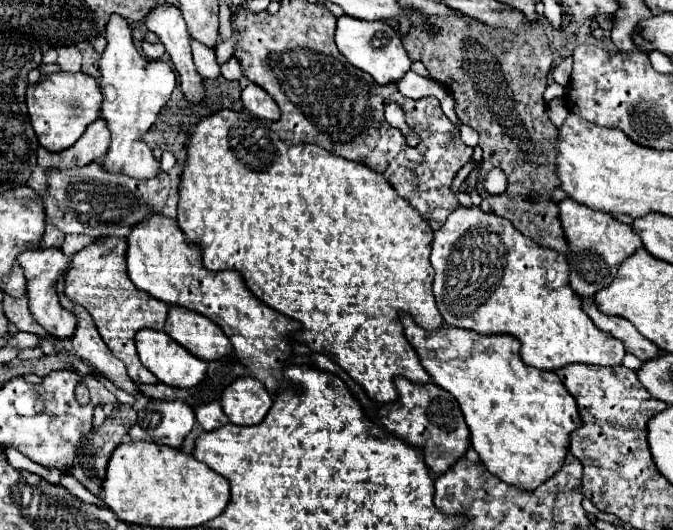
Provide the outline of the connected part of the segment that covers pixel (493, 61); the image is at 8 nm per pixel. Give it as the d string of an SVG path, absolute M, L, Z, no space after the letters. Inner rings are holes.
M448 18L438 38L430 38L428 34L422 34L422 30L410 30L402 42L408 56L412 60L424 62L424 66L430 72L430 78L434 78L436 82L444 84L450 90L450 94L456 100L458 118L478 132L480 148L484 150L484 156L482 156L484 164L482 164L482 172L478 176L476 188L480 196L492 206L494 214L510 220L522 234L526 234L534 242L546 248L552 248L560 254L568 254L570 246L564 236L558 204L550 198L552 190L560 186L558 166L556 166L558 128L548 118L546 102L542 98L546 90L546 82L548 82L548 70L552 68L550 42L542 26L536 26L532 30L522 30L522 32L510 32L510 30L498 30L498 28L486 26L474 18L466 18L466 20ZM492 168L500 168L508 178L506 192L498 196L488 194L484 190L484 176Z

